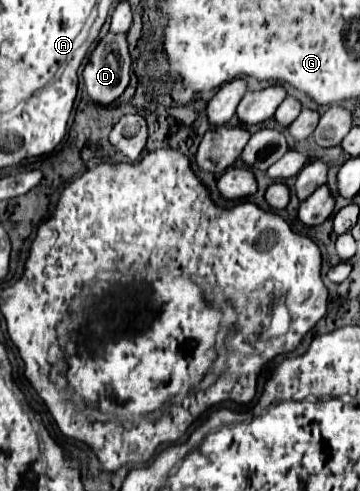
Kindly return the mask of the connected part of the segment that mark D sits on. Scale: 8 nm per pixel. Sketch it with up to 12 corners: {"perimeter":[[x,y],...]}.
{"perimeter":[[107,33],[83,69],[95,103],[111,105],[129,85],[131,57]]}

